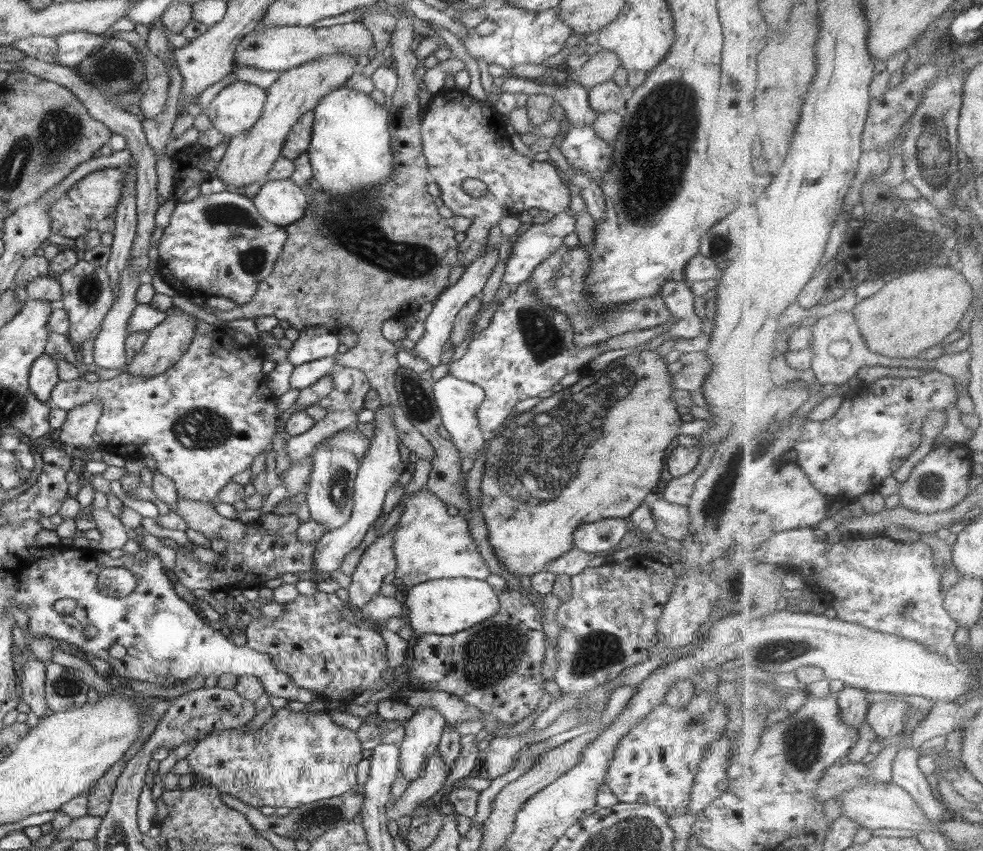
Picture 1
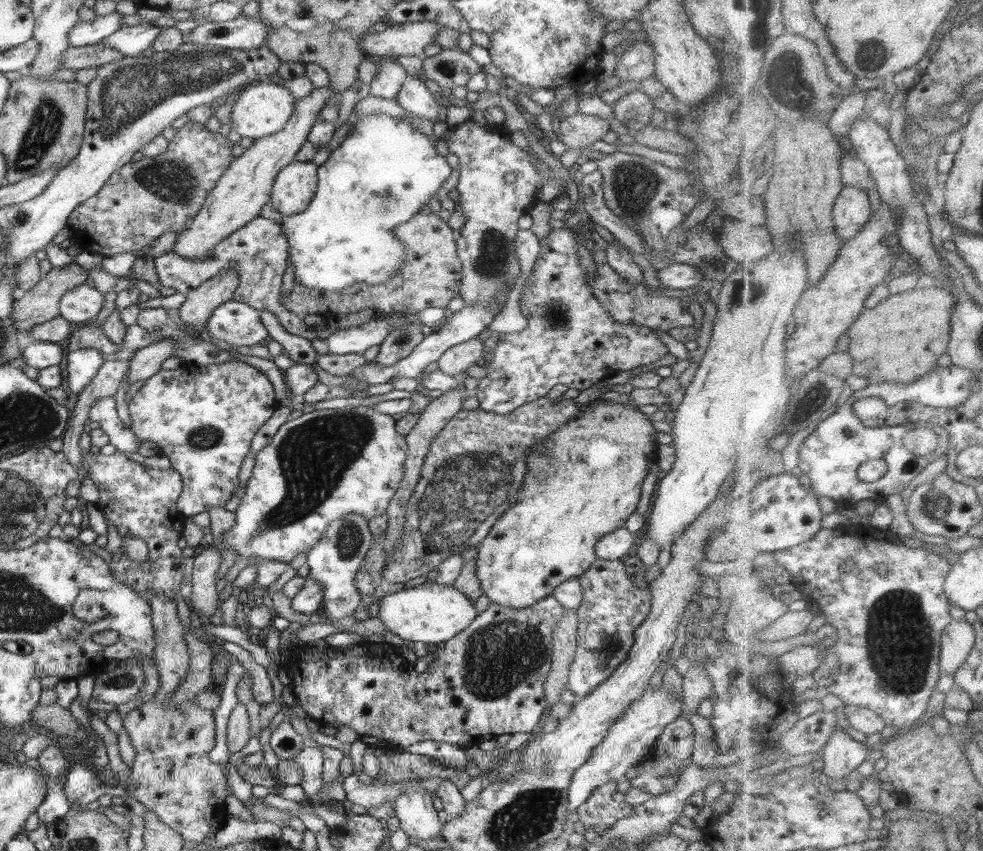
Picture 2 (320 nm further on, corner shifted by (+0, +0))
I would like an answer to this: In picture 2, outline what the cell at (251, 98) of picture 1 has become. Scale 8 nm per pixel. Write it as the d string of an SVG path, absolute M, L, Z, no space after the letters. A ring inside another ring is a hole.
M270 81L252 83L247 86L234 103L230 125L240 136L252 139L260 139L280 132L290 120L297 99L288 88L278 86Z

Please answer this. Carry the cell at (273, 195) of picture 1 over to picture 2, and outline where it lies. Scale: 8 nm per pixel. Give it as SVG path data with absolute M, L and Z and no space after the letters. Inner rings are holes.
M294 161L278 171L271 190L271 202L283 218L306 210L317 189L318 167L311 161Z

